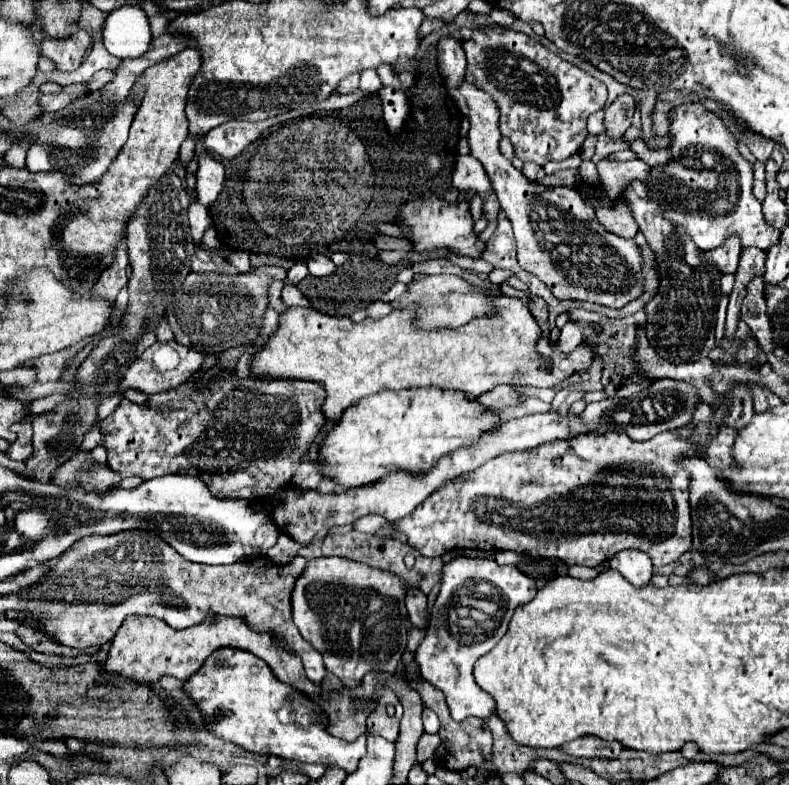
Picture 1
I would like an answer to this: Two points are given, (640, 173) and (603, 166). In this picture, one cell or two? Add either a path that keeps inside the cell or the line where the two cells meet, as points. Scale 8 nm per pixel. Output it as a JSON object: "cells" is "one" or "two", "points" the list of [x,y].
{"cells":"one","points":[[621,171]]}

